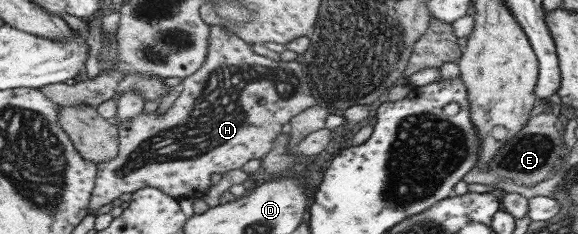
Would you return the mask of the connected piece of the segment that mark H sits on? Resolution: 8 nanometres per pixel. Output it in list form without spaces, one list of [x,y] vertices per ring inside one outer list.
[[[211,25],[206,56],[201,67],[183,79],[179,96],[161,115],[143,114],[114,124],[118,128],[118,154],[109,162],[96,165],[94,191],[90,195],[89,213],[111,203],[120,195],[139,191],[143,187],[159,189],[163,195],[179,199],[195,199],[207,193],[212,183],[209,176],[241,168],[247,161],[259,160],[271,151],[275,135],[300,111],[318,103],[310,89],[307,68],[298,59],[282,62],[255,54],[249,43],[233,32]]]

